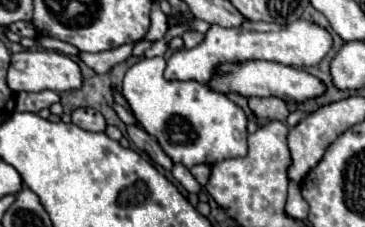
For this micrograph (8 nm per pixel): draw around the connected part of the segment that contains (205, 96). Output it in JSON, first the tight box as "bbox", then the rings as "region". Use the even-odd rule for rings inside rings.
{"bbox":[122,58,246,168],"region":[[[144,58],[136,62],[124,76],[122,94],[128,100],[142,128],[158,140],[162,150],[186,168],[196,164],[214,164],[226,158],[244,156],[246,146],[246,114],[226,94],[214,92],[202,82],[180,82],[164,78],[164,58]]]}

